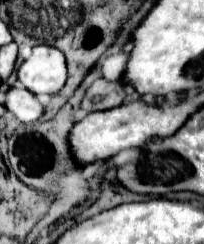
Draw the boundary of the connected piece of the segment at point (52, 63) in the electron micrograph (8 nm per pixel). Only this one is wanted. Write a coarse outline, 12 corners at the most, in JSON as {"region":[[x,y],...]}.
{"region":[[41,44],[17,70],[35,94],[57,94],[67,82],[61,50]]}

